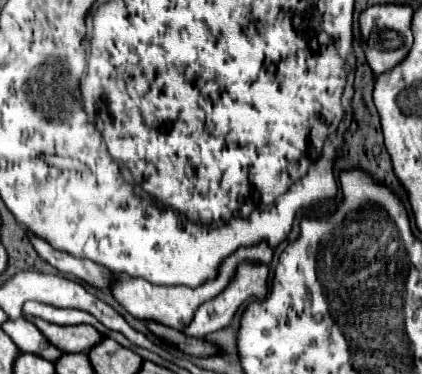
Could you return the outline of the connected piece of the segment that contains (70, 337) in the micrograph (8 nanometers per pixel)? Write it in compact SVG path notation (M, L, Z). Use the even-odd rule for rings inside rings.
M24 316L24 318L32 320L32 324L40 328L46 340L54 344L56 348L60 348L62 352L86 352L88 348L92 348L92 344L96 344L96 340L102 340L102 334L92 326L84 326L84 324L58 326L58 324L50 324L34 316Z

